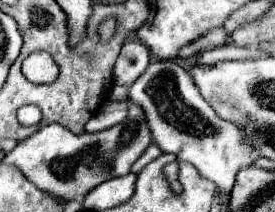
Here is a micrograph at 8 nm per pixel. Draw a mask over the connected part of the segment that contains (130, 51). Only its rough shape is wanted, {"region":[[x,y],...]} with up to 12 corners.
{"region":[[139,41],[121,47],[113,67],[115,85],[131,85],[149,65]]}

